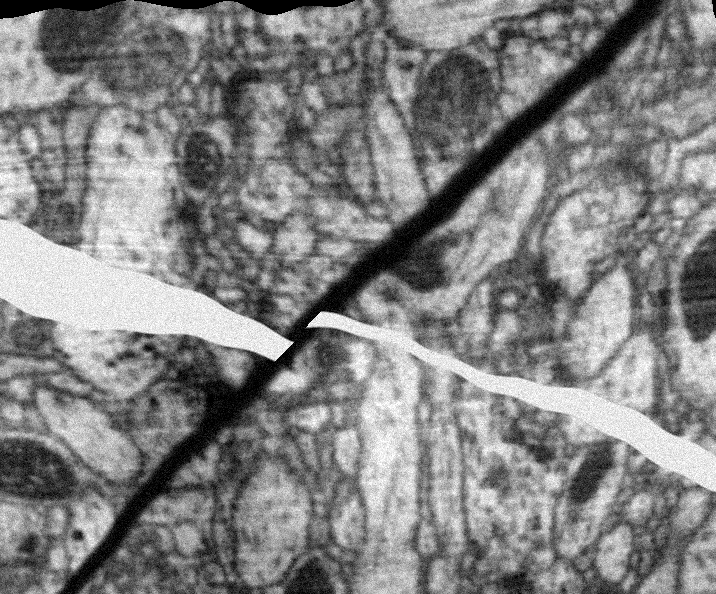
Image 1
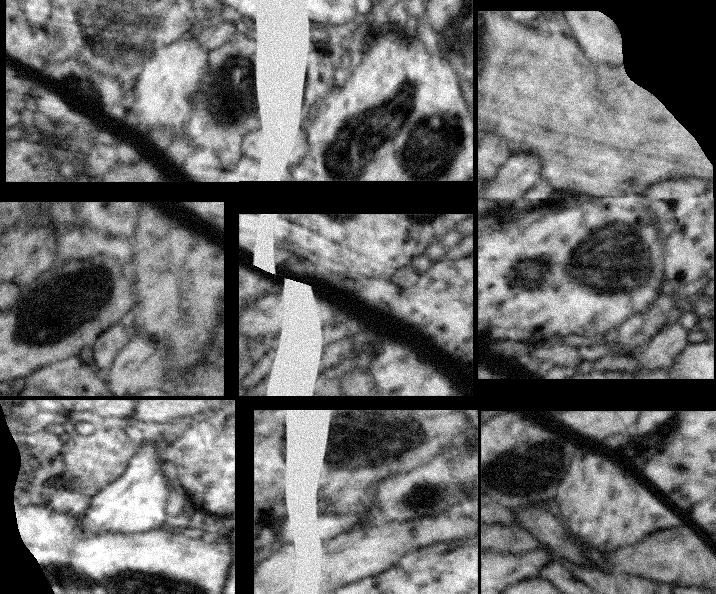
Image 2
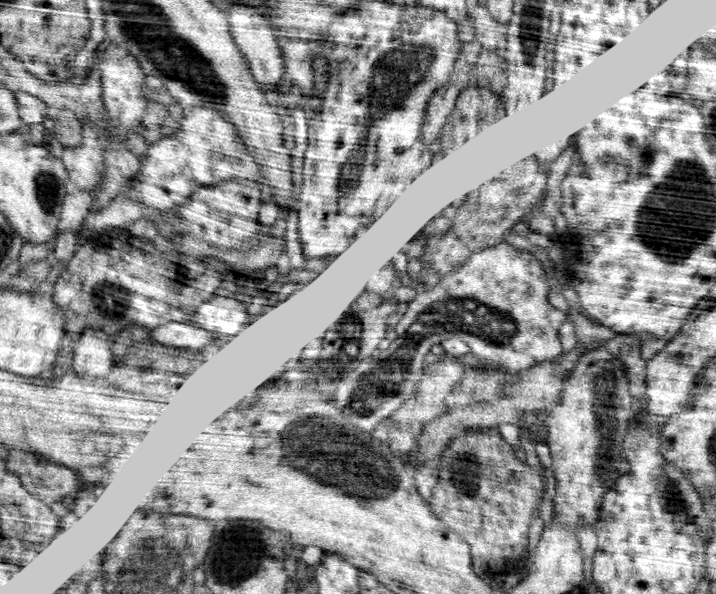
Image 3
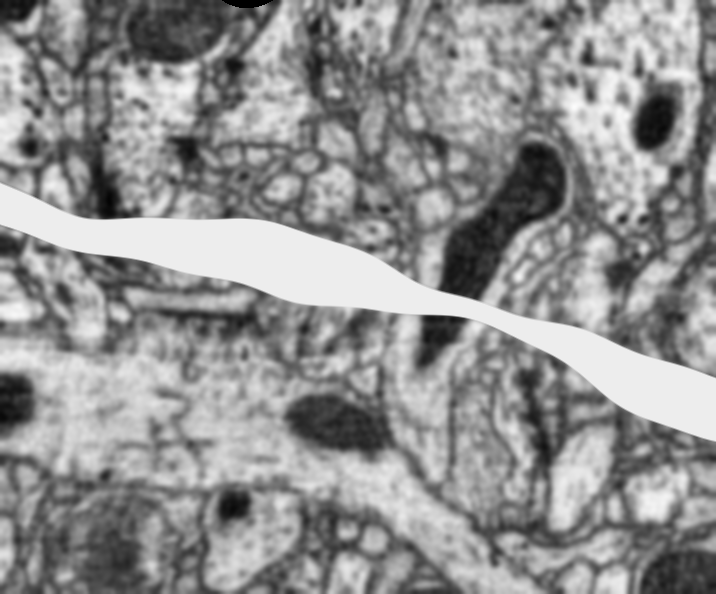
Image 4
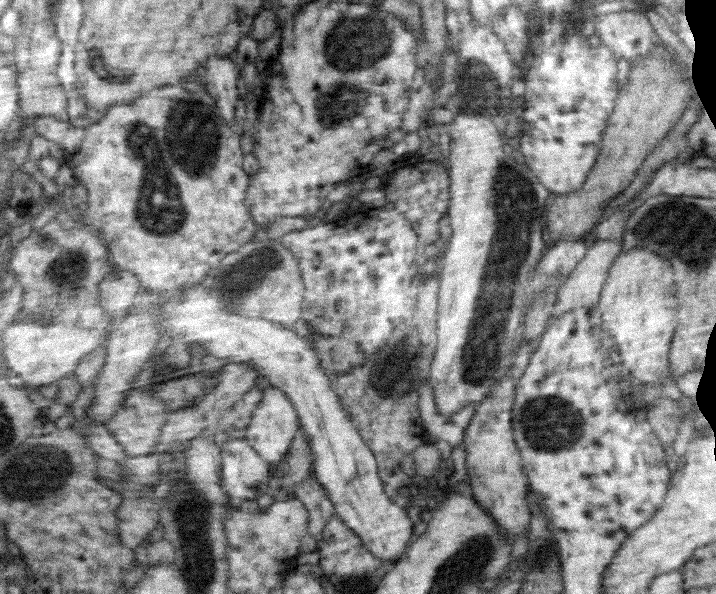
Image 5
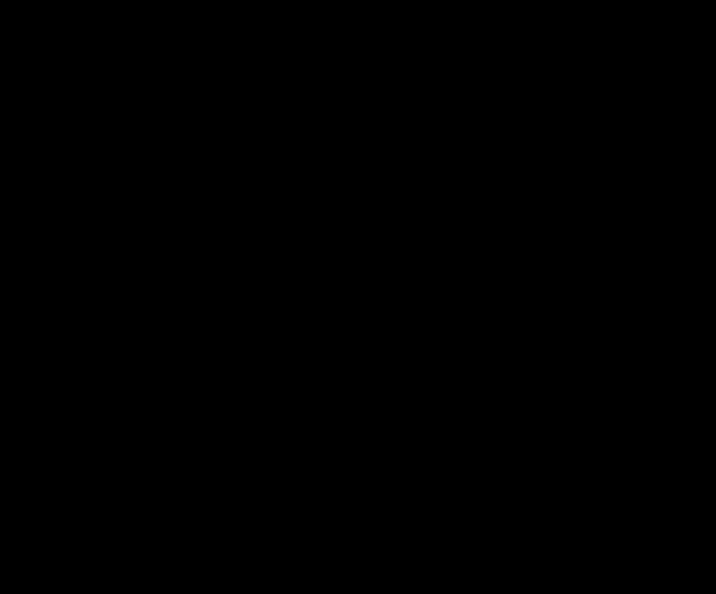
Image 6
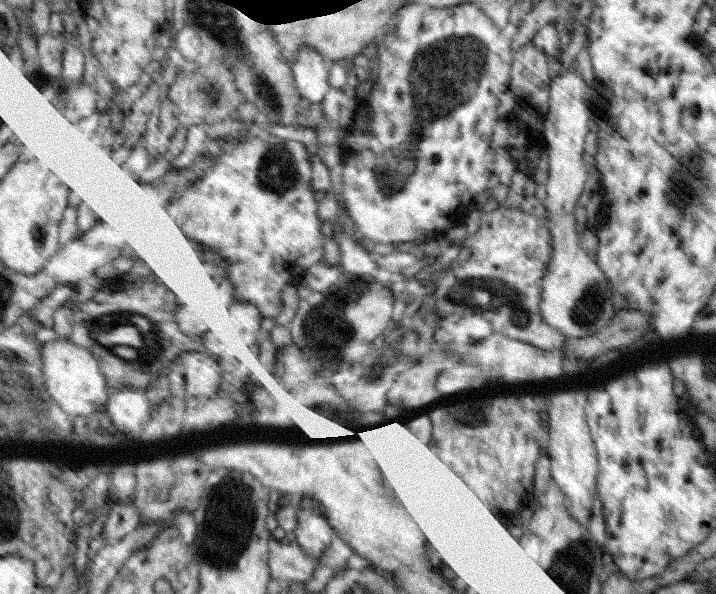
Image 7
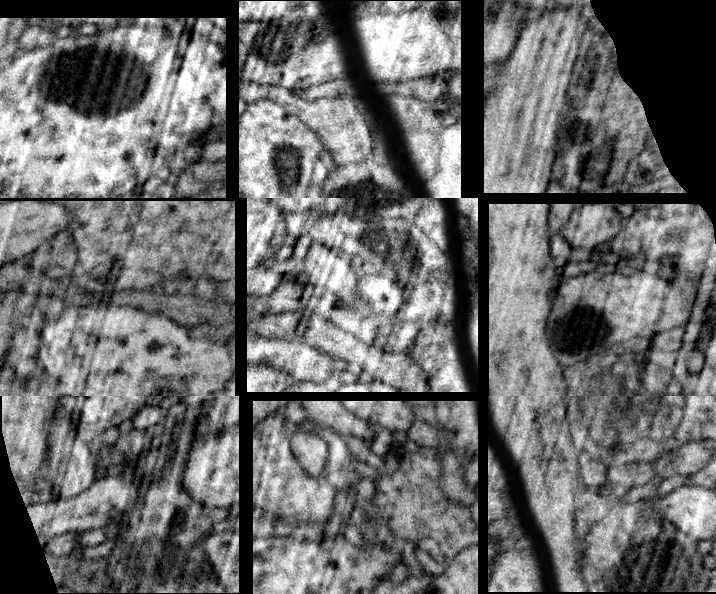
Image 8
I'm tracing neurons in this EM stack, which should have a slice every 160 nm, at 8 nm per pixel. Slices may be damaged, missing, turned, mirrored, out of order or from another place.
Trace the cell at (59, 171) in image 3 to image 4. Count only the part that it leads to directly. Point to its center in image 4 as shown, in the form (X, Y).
(49, 260)

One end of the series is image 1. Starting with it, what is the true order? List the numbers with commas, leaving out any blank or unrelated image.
1, 4, 8, 3, 7, 2, 5

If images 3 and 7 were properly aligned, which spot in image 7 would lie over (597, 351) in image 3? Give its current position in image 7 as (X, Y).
(609, 333)

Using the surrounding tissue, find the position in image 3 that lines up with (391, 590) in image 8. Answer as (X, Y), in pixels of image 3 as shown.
(67, 196)

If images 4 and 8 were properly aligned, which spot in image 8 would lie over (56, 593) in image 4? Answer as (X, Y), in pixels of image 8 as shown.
(676, 442)

